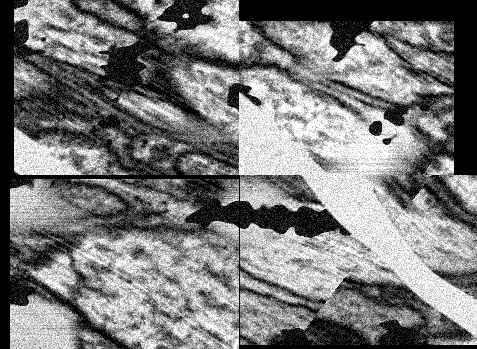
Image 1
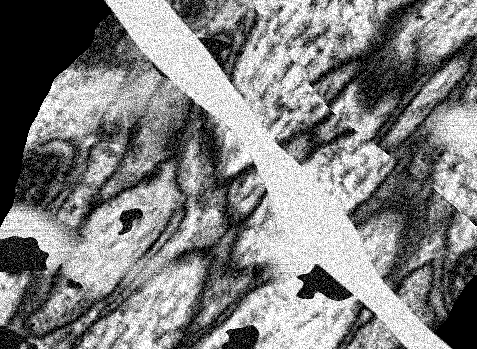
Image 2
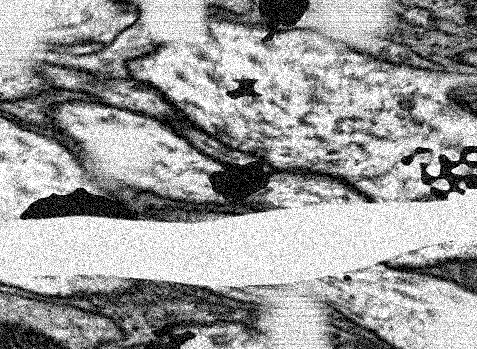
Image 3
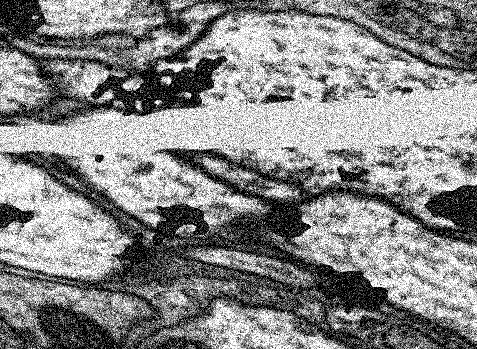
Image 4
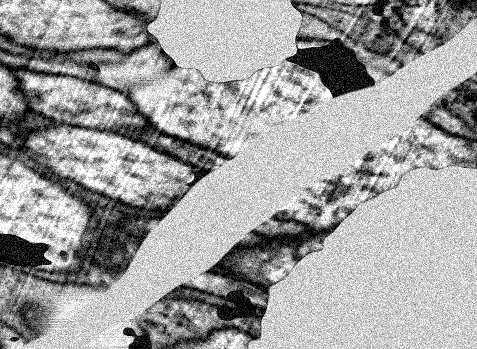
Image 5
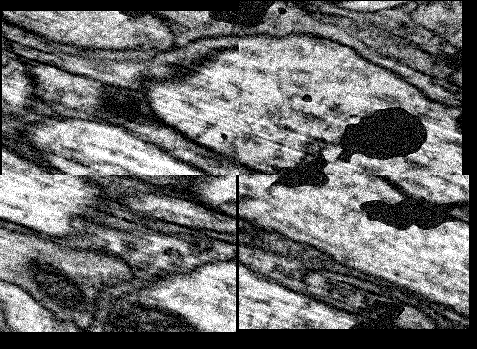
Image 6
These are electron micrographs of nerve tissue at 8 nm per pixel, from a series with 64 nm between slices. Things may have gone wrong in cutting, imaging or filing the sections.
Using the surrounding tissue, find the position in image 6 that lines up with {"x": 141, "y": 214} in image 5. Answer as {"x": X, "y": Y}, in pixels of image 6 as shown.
{"x": 167, "y": 199}

